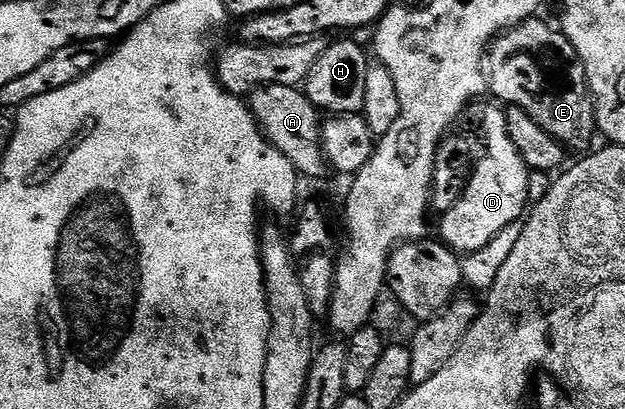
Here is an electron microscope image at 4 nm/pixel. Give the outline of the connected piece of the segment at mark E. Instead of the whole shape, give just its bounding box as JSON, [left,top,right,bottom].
[489,16,597,151]

